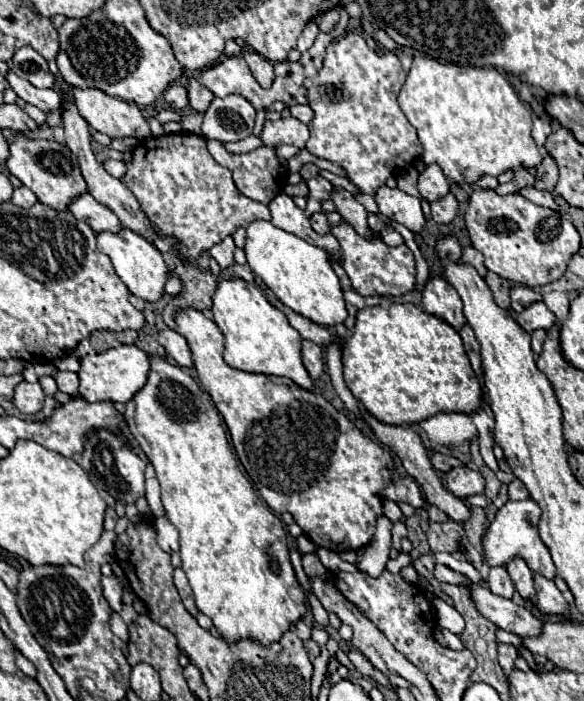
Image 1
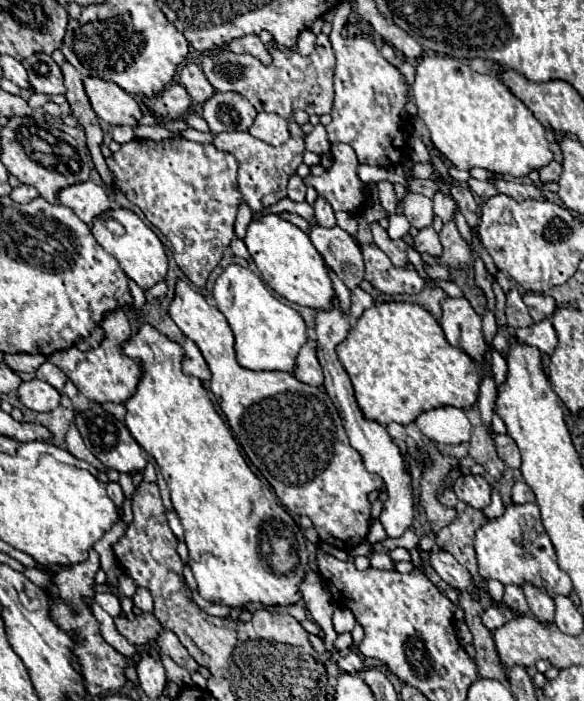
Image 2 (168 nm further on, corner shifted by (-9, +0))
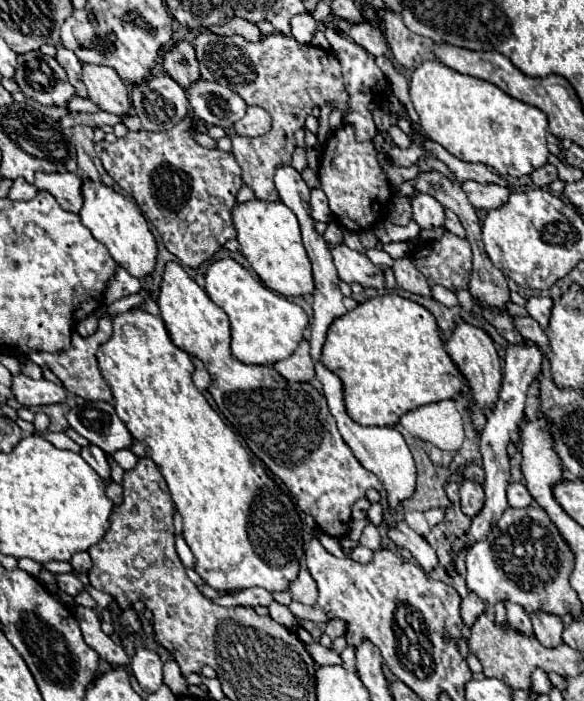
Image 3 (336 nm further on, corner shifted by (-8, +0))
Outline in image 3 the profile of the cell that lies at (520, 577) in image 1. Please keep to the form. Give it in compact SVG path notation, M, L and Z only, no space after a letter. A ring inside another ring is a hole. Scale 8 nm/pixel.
M535 611L535 613L531 613L531 623L533 623L535 637L545 647L555 647L555 645L563 643L563 639L561 639L561 633L563 633L561 617L547 613L547 611Z

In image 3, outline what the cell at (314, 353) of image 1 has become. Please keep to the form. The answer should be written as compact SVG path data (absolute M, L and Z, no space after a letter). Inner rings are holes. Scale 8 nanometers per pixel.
M301 341L289 359L277 361L273 369L279 371L287 381L311 381L315 377L315 367L309 355L309 343Z

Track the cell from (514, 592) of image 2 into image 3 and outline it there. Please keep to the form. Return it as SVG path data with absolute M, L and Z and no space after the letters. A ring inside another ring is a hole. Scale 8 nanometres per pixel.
M505 601L505 609L507 609L507 621L513 629L517 631L523 631L527 635L533 635L533 627L531 627L531 619L527 615L527 611L517 605L517 603L511 603L511 601Z

